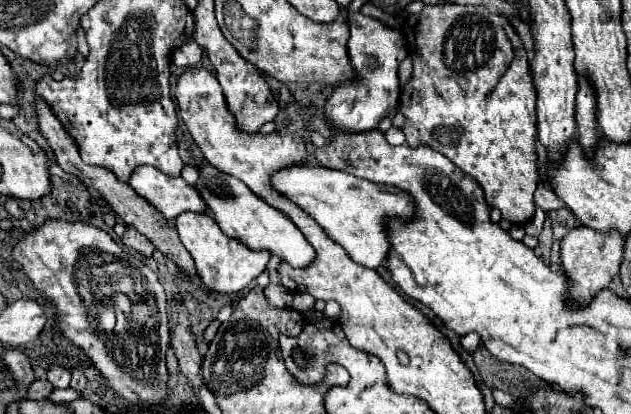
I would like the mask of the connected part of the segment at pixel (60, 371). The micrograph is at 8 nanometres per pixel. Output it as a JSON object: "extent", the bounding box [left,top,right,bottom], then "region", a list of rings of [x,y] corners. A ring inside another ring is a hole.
{"extent":[47,366,71,388],"region":[[[49,366],[47,368],[47,380],[55,386],[55,388],[69,388],[69,380],[71,380],[71,372],[63,366]]]}

